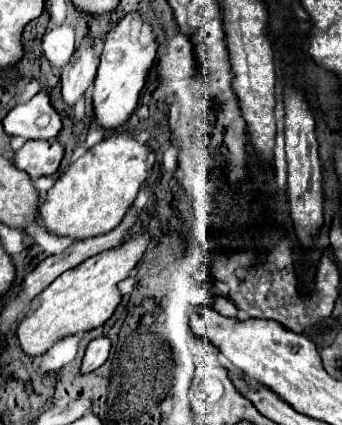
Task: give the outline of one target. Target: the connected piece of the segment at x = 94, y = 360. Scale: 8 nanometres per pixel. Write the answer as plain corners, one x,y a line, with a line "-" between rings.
107,337
93,339
85,349
85,355
81,361
81,373
91,373
97,367
101,367
105,363
105,359
109,357
109,349
111,349
111,343

